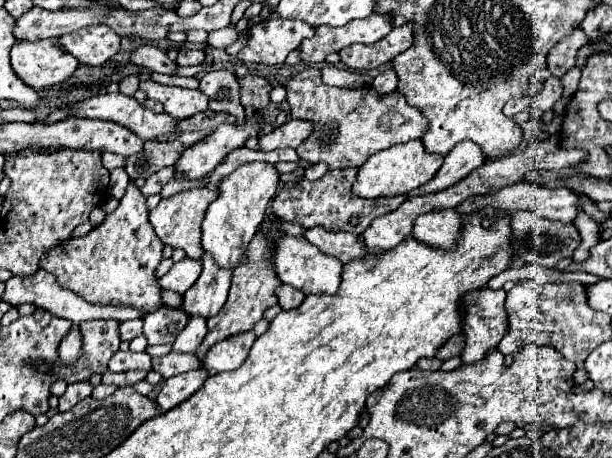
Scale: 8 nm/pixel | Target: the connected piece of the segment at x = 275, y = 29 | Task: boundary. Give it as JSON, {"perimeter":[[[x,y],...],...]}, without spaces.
{"perimeter":[[[263,20],[261,24],[251,28],[251,40],[237,54],[237,58],[241,62],[261,62],[267,66],[283,64],[287,54],[311,36],[313,26],[303,20]]]}

